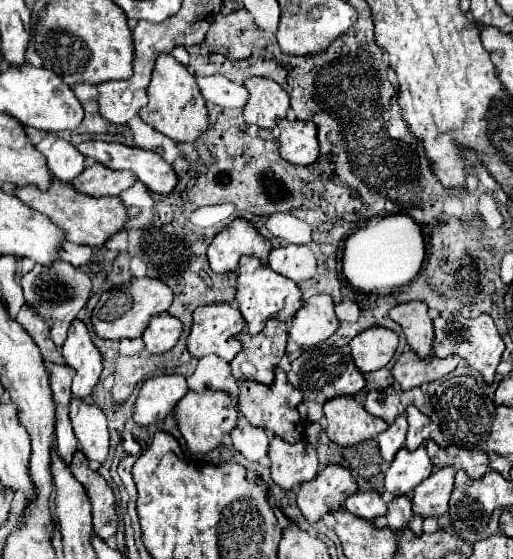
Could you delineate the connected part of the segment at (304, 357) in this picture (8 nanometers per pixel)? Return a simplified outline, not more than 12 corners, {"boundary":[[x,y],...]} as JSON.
{"boundary":[[319,343],[291,363],[287,379],[303,393],[307,423],[323,403],[355,395],[365,377],[349,345]]}

